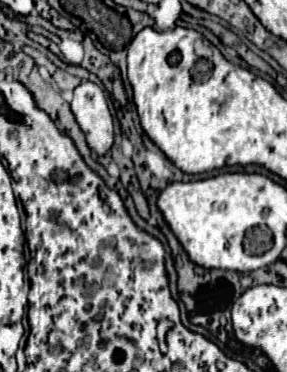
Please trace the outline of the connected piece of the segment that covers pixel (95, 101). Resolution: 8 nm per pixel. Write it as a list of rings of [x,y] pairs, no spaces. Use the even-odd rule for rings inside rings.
[[[88,80],[78,84],[72,96],[72,114],[76,116],[76,122],[82,128],[88,146],[98,156],[104,156],[112,148],[114,128],[102,88]]]

